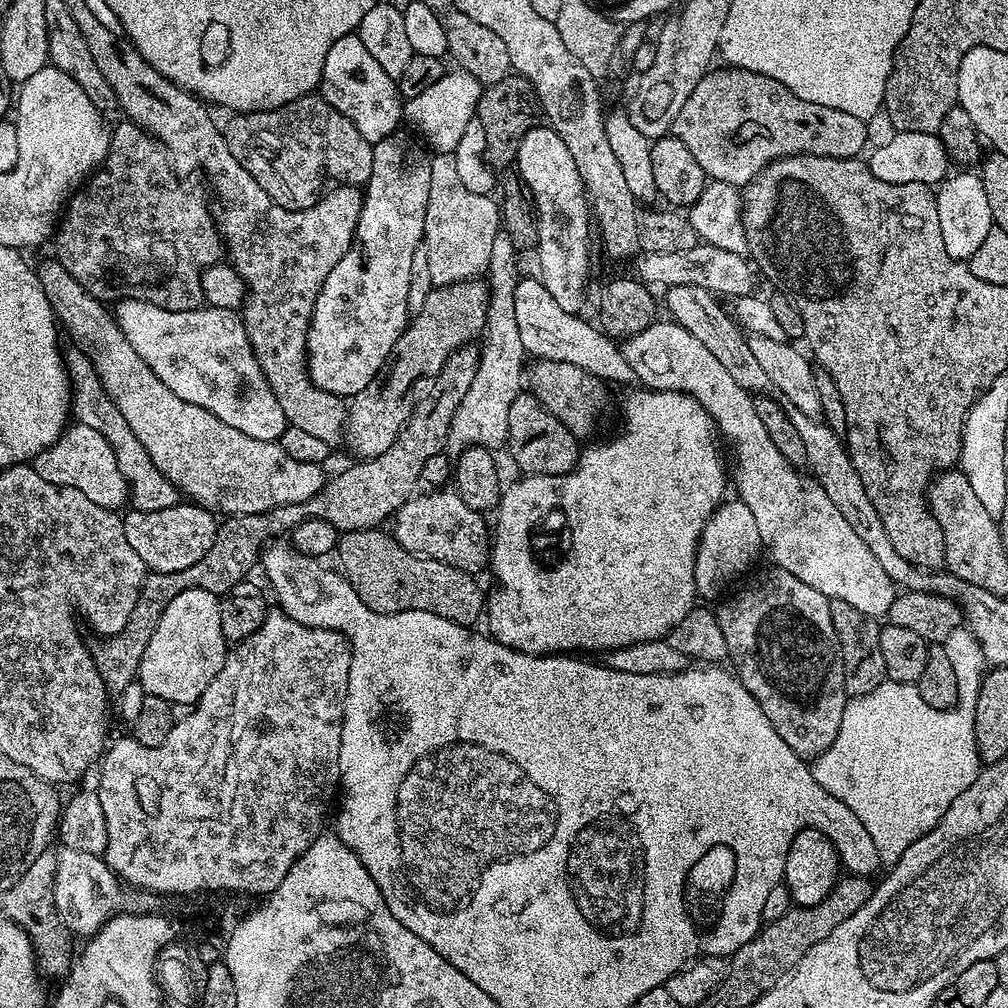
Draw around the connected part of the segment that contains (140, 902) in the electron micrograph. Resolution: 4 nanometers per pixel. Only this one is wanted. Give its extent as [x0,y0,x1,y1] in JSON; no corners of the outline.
[54,847,158,938]

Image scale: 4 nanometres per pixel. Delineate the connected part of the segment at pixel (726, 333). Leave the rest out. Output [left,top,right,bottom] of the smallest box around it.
[662,284,769,394]

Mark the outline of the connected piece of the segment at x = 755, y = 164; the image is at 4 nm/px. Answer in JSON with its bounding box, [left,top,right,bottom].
[671,66,869,186]

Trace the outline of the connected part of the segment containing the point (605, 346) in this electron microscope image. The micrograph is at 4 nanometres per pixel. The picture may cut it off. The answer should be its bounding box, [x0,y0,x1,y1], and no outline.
[514,279,633,384]

